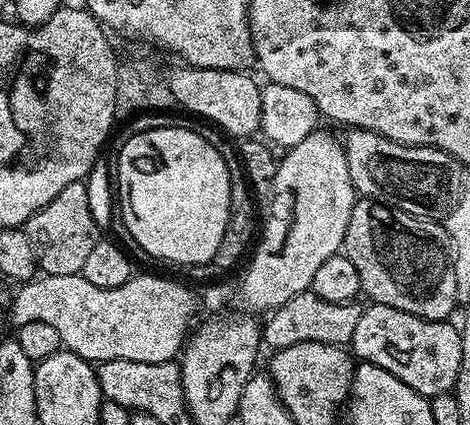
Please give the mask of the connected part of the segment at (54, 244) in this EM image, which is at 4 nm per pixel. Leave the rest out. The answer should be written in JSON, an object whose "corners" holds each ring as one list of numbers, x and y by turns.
{"corners":[[84,182,67,185,47,205,43,205,26,221,23,230,33,250,36,266,47,275,79,275,91,249,95,249,99,232,93,216,93,203]]}

